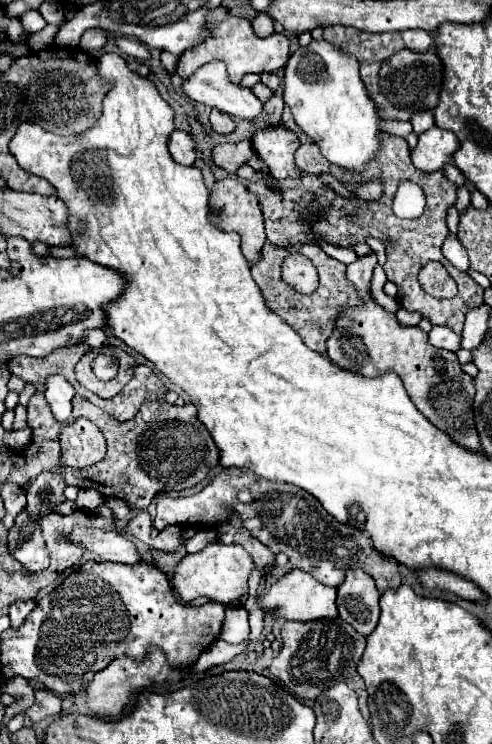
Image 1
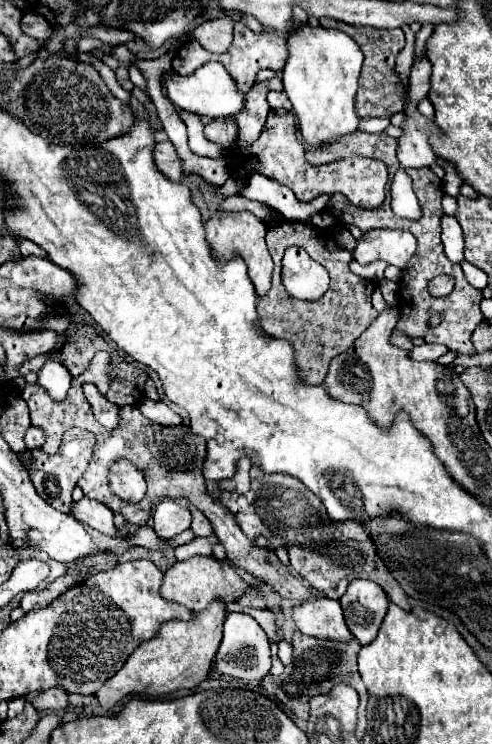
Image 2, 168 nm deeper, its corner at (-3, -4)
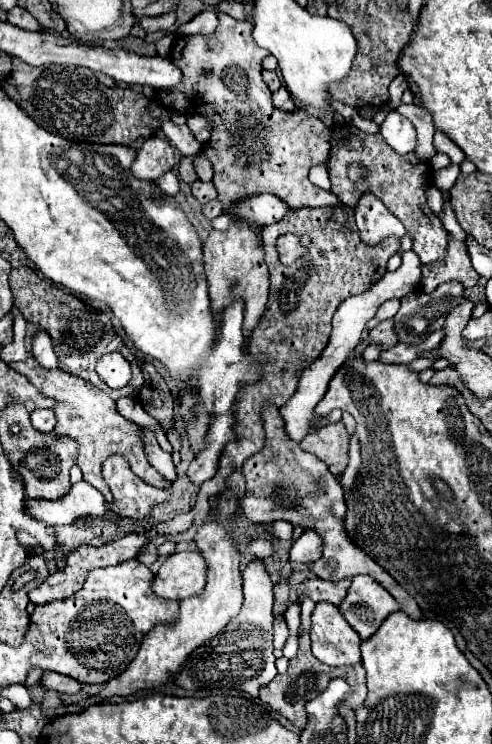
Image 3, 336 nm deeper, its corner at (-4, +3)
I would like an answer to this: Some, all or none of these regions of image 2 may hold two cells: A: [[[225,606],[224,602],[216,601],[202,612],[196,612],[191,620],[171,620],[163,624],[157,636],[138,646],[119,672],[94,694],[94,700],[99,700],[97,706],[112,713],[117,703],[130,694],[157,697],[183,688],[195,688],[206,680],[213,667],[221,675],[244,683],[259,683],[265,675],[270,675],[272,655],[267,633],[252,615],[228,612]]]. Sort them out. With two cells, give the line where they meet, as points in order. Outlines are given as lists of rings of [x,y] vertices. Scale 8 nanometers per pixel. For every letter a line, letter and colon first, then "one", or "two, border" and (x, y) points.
A: two, border (228, 612), (223, 620), (222, 636), (218, 649), (213, 656), (213, 666)

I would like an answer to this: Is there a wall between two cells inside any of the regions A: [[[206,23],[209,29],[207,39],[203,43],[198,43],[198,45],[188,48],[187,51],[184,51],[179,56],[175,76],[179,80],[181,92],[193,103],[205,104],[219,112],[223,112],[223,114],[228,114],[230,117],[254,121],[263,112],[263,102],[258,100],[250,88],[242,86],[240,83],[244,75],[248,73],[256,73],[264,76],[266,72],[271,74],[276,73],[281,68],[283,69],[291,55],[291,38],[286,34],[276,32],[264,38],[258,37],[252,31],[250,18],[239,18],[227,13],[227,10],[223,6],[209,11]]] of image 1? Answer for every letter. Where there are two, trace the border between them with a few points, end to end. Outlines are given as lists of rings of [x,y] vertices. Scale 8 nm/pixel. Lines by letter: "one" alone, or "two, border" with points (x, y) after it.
A: two, border (179, 80), (190, 75), (204, 63), (217, 59), (226, 64), (229, 79), (239, 84)

